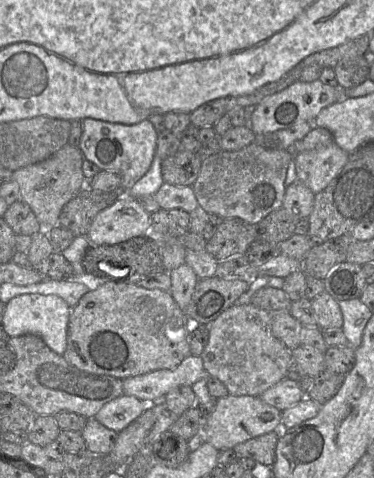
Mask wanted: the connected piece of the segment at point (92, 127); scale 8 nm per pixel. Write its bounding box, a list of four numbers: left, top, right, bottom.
[79,118,158,195]

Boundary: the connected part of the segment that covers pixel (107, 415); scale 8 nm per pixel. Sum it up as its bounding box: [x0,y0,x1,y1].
[95,394,147,433]

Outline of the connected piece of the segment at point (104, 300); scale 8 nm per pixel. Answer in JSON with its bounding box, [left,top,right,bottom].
[65,280,193,380]

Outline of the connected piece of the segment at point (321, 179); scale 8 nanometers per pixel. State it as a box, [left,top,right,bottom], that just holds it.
[296,142,349,194]

